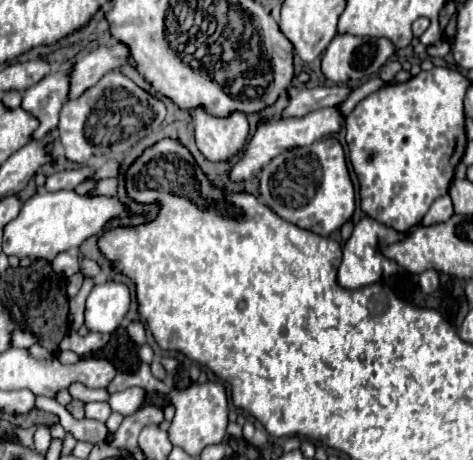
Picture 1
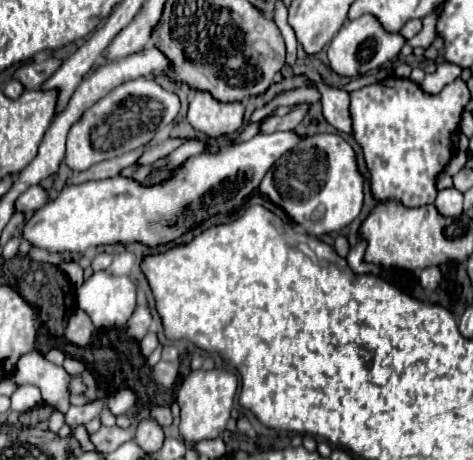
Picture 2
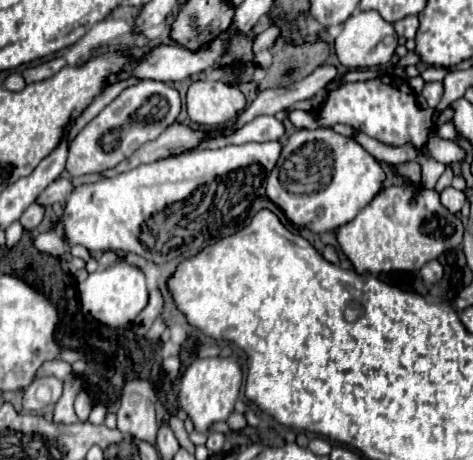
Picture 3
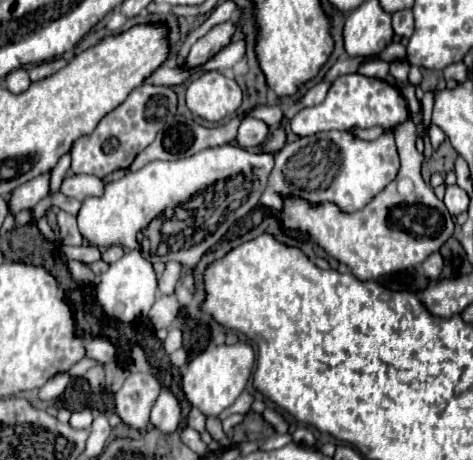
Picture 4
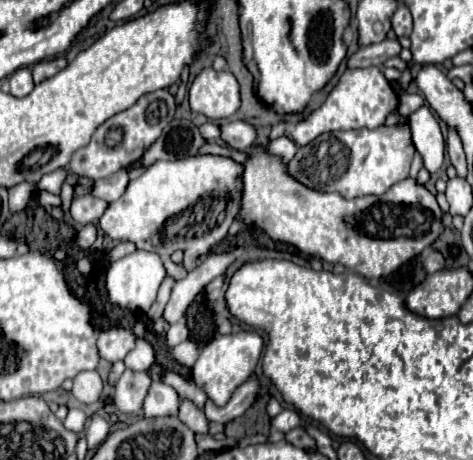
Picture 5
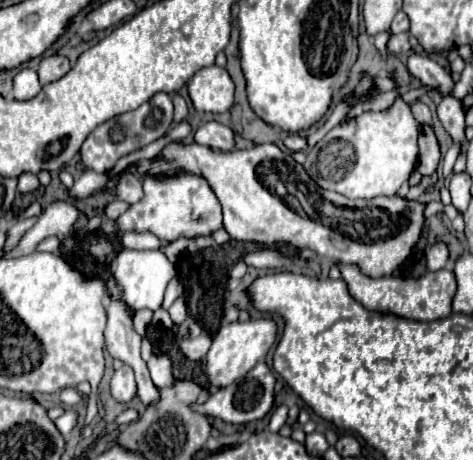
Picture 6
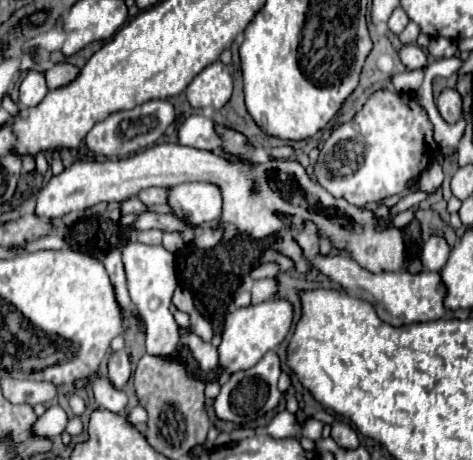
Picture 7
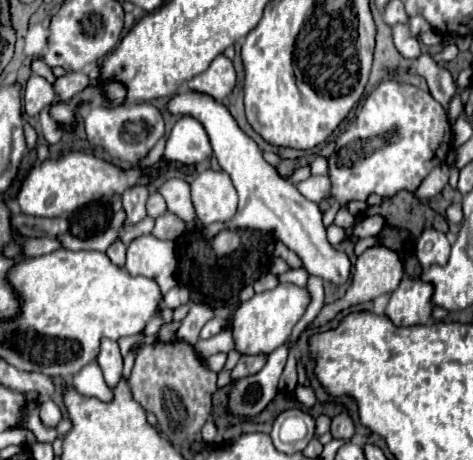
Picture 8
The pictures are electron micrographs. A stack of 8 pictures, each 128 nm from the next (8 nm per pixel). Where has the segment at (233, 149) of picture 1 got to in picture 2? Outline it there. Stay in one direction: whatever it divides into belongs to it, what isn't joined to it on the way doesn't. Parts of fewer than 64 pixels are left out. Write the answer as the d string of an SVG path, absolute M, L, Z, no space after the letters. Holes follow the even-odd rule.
M196 90L188 106L188 122L192 124L194 130L206 136L232 134L242 130L244 126L244 104L224 104L216 100L210 92Z

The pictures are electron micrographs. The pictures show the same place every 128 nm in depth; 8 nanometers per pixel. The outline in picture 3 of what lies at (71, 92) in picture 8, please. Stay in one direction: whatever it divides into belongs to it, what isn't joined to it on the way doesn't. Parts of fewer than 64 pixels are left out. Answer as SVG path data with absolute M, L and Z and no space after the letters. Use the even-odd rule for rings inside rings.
M52 58L52 60L42 62L42 64L38 64L38 66L26 68L26 70L24 70L24 80L26 80L28 84L46 80L46 78L54 76L54 74L56 74L60 68L64 68L64 66L66 66L66 60L64 60L64 58Z

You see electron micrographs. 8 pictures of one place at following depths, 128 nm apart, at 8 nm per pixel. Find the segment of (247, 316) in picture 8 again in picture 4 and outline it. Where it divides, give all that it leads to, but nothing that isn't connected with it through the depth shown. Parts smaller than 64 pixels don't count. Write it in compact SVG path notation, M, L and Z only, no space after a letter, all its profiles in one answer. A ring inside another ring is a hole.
M236 342L232 346L210 346L192 358L182 370L182 390L192 406L198 406L206 416L218 416L222 410L234 404L234 400L246 388L246 382L254 368L254 350L248 342Z

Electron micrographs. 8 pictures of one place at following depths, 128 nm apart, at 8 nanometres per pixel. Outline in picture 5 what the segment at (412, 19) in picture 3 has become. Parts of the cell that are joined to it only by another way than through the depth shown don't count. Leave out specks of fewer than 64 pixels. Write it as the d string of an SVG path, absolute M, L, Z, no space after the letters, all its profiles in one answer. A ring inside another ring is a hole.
M400 4L398 10L392 16L392 30L398 38L410 36L410 32L412 32L412 16L410 16L410 10L404 4Z

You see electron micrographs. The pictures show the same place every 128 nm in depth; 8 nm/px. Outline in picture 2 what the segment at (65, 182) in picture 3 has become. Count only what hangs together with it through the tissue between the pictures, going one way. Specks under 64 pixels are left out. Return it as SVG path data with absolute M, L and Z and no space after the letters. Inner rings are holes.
M30 186L16 202L16 210L24 212L26 216L32 216L32 212L36 212L36 208L42 208L48 202L48 190L44 190L42 186Z

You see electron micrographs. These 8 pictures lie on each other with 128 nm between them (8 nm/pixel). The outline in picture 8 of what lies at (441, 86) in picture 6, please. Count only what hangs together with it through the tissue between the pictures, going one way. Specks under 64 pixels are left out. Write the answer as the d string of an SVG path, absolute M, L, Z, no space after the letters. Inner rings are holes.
M396 24L392 26L392 34L394 34L394 44L398 48L398 52L404 56L404 58L418 58L420 56L420 40L412 36L408 24Z

